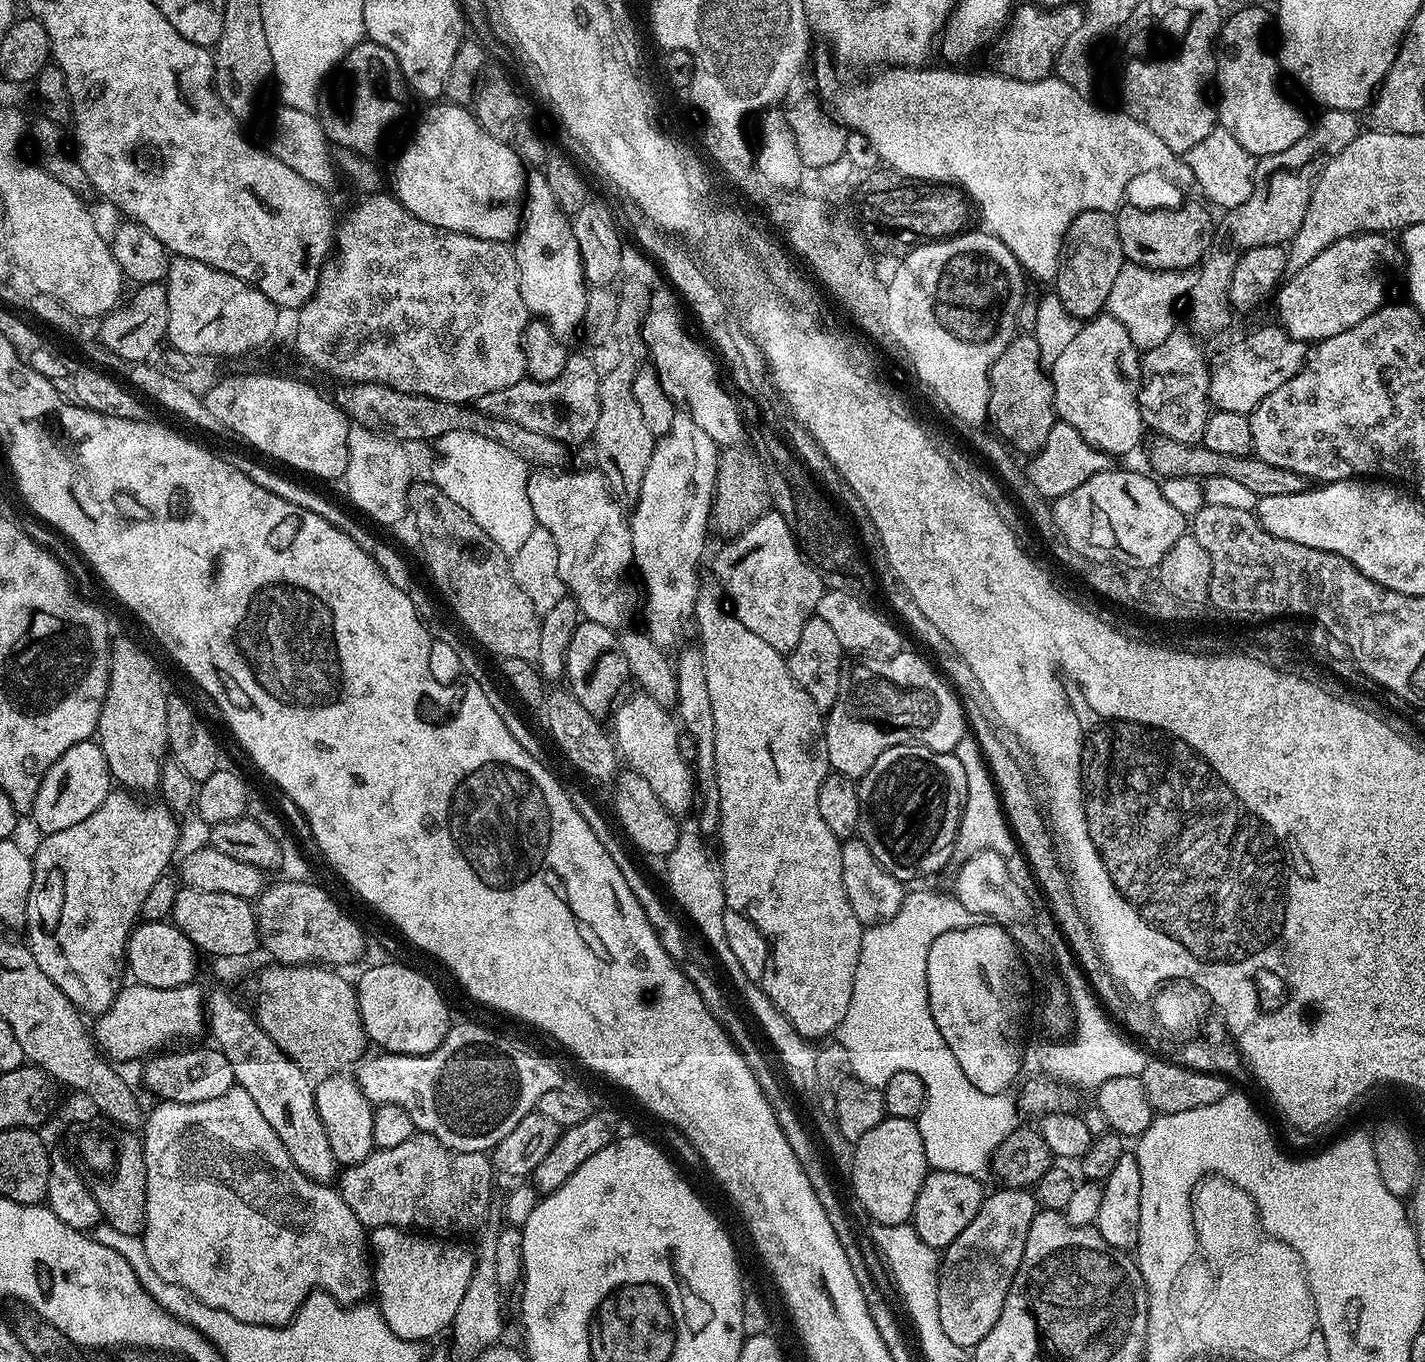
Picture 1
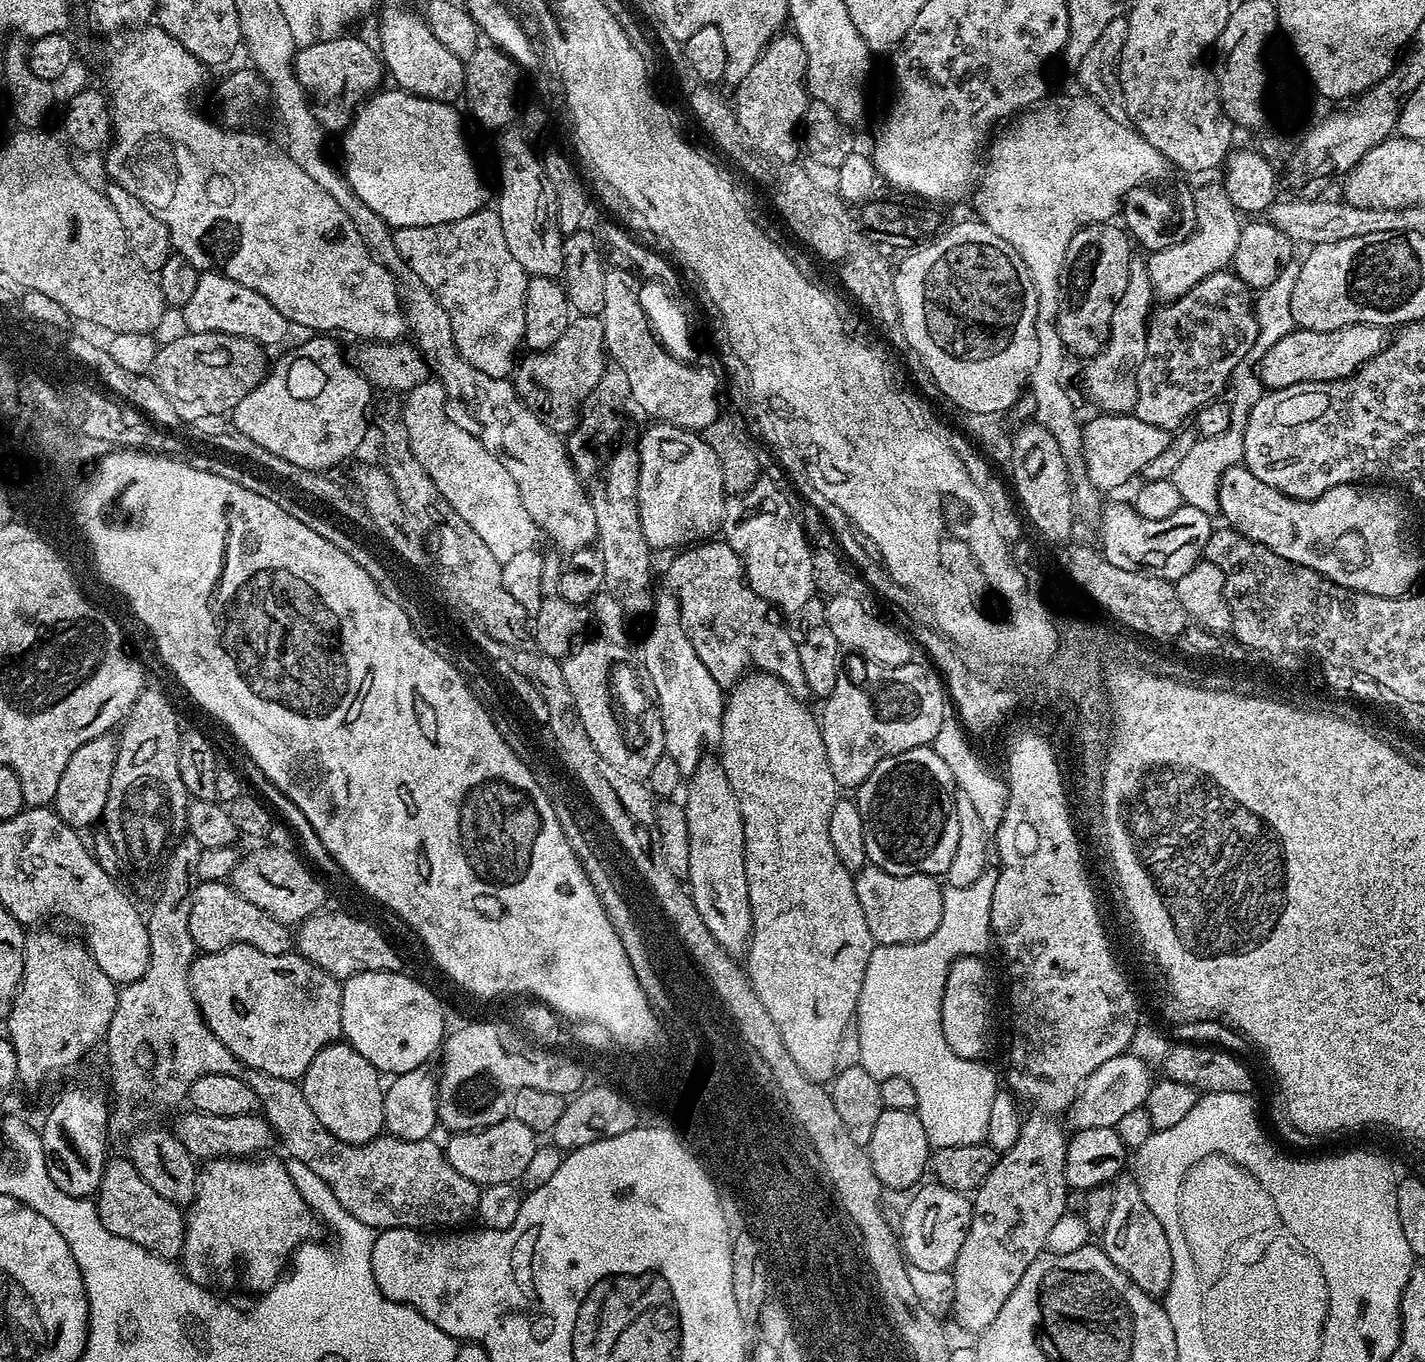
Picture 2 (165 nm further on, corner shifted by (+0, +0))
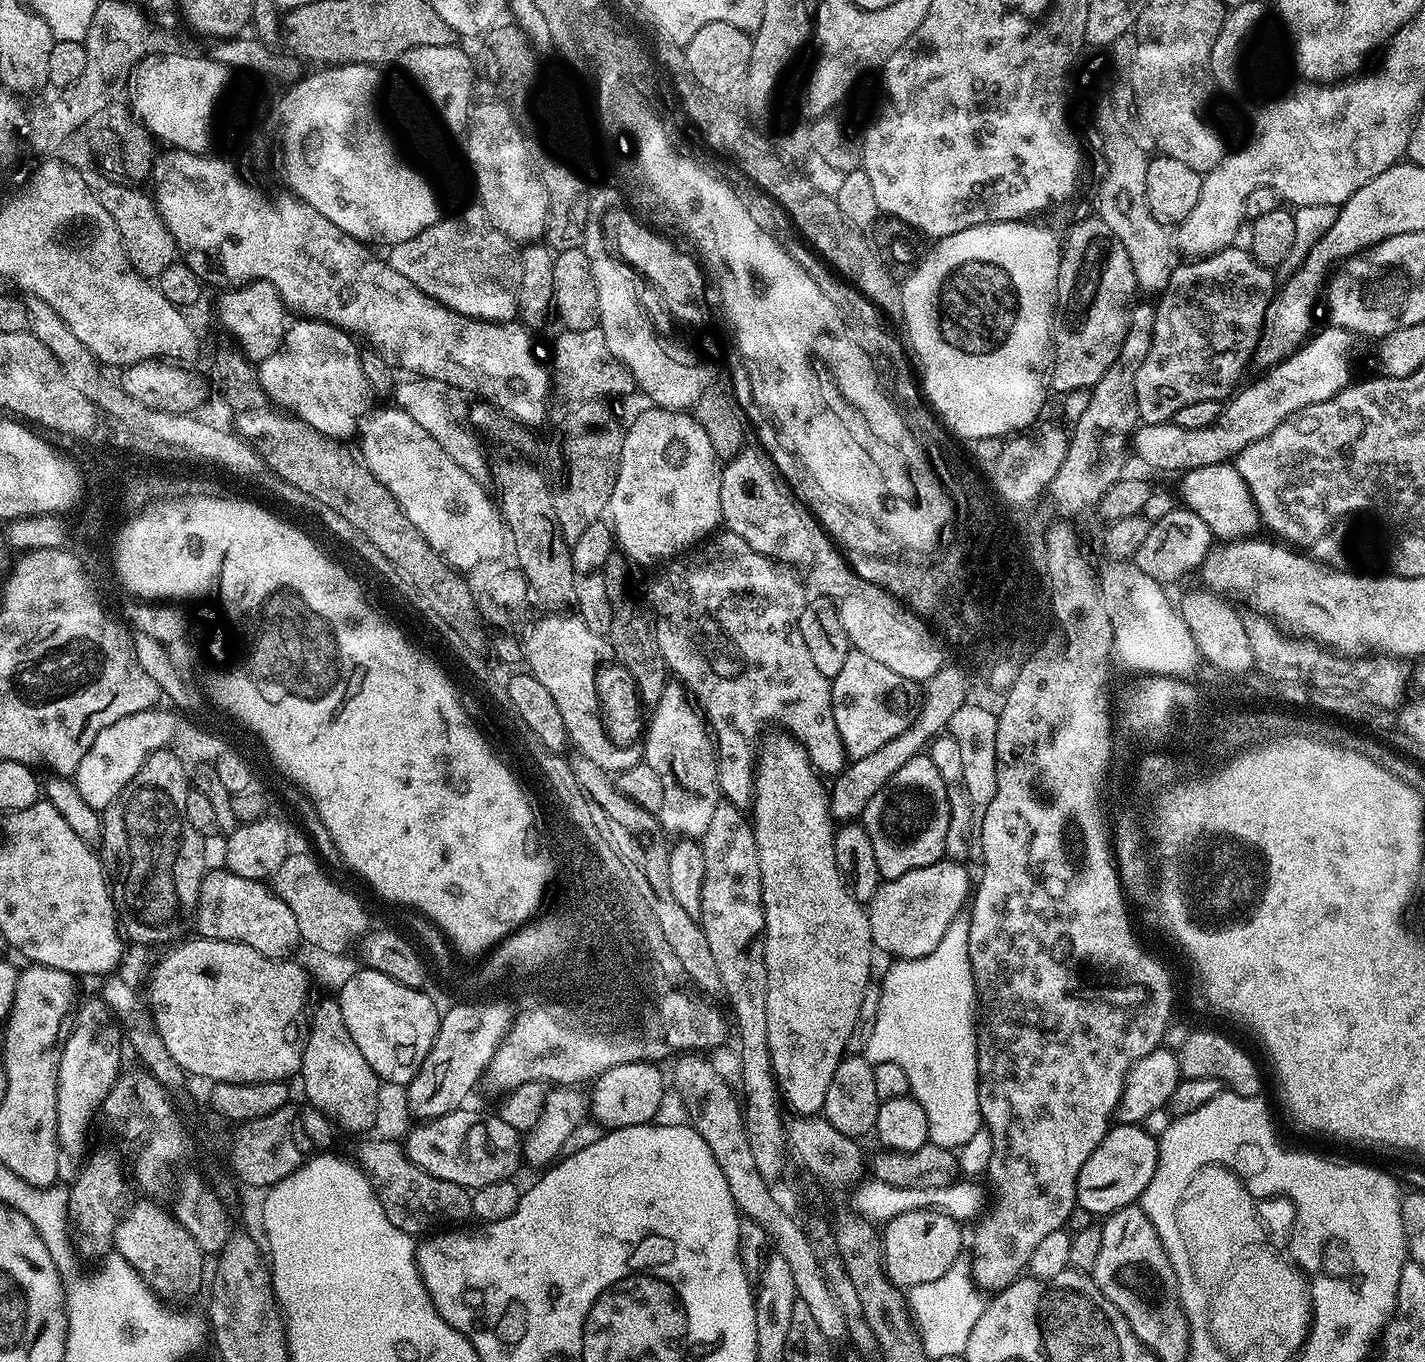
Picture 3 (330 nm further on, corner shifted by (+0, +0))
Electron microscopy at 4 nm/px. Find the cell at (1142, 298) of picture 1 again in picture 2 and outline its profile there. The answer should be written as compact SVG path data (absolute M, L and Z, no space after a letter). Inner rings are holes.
M1219 183L1204 184L1194 192L1196 198L1196 228L1182 242L1174 246L1166 246L1166 250L1158 250L1147 257L1148 277L1152 283L1152 291L1161 301L1177 300L1186 290L1190 290L1215 272L1225 271L1234 258L1234 250L1238 246L1241 215L1230 202L1226 190Z

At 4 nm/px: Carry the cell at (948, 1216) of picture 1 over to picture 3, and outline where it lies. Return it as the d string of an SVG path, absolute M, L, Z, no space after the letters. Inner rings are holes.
M911 1211L898 1214L898 1218L887 1221L882 1228L882 1261L884 1274L889 1283L898 1289L907 1290L922 1286L922 1282L934 1282L954 1266L966 1244L966 1236L960 1233L961 1225L954 1219L934 1212Z

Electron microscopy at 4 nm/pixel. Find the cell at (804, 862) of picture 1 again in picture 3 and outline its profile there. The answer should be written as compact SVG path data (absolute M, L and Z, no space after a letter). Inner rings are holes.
M794 742L780 744L773 752L768 752L759 759L758 769L754 777L754 803L750 808L752 833L756 835L758 846L758 866L760 867L760 881L762 882L762 902L764 903L763 946L766 974L768 975L768 989L766 990L766 1030L768 1031L768 1045L772 1069L776 1075L776 1084L780 1087L783 1103L796 1111L800 1118L812 1118L823 1113L826 1102L826 1090L830 1090L830 1078L834 1078L834 1070L838 1070L841 1060L848 1052L850 1030L854 1030L854 1022L858 1022L858 1010L862 1010L862 994L866 994L866 986L873 979L872 952L874 945L870 934L870 922L865 905L859 904L844 885L840 876L838 862L834 858L834 819L829 812L829 789L820 785L821 777L812 767L812 759L808 752Z

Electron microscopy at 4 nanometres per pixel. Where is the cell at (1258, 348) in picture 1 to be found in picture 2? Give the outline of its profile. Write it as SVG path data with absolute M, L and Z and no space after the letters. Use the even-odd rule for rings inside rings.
M1355 324L1354 326L1342 326L1338 330L1310 330L1309 328L1296 328L1286 338L1278 338L1274 346L1270 346L1258 360L1258 375L1260 383L1265 389L1275 390L1294 386L1302 382L1330 382L1331 380L1341 380L1347 376L1354 376L1359 372L1360 367L1369 364L1372 359L1379 354L1386 343L1385 329L1374 324Z

